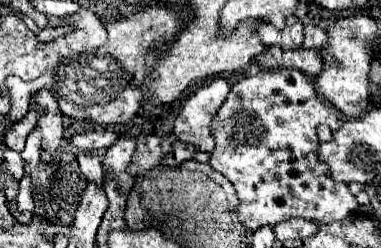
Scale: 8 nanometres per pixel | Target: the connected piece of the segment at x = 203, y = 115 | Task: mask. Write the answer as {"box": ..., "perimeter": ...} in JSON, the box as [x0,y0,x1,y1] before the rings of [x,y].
{"box":[174,78,230,152],"perimeter":[[[224,78],[212,80],[210,84],[198,88],[182,106],[180,114],[174,120],[174,136],[196,150],[210,152],[212,142],[212,130],[210,122],[216,116],[216,110],[224,102],[224,98],[230,92],[230,84]]]}

